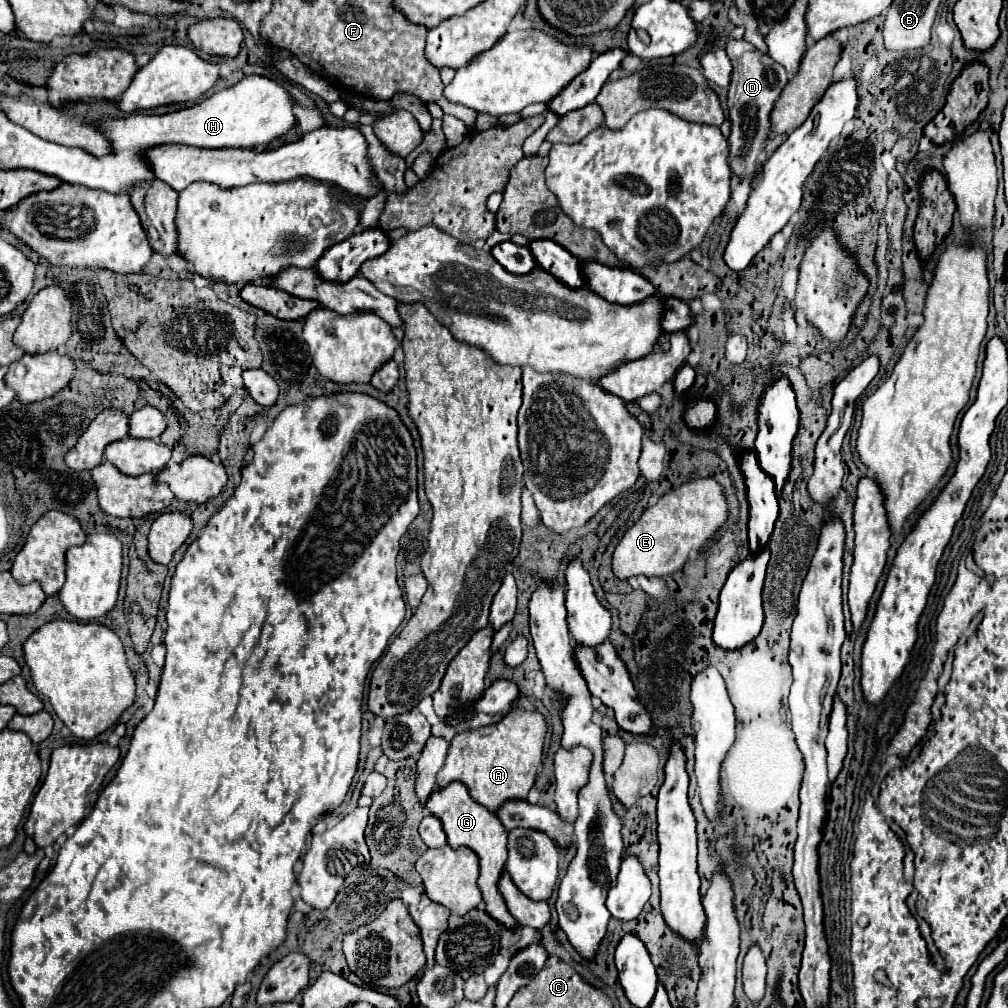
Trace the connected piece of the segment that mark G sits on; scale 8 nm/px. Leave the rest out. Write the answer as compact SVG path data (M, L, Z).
M451 783L447 789L443 791L435 791L427 805L425 805L435 817L441 819L443 829L447 833L447 843L457 849L457 847L469 847L477 853L479 857L479 865L481 865L481 873L479 873L479 889L483 893L483 901L485 901L485 911L501 925L505 925L507 929L515 931L519 927L519 923L515 921L515 917L507 911L505 899L497 889L497 881L503 873L503 865L507 861L507 829L501 825L501 821L497 819L495 813L491 813L489 809L485 809L483 805L479 805L477 801L473 801L467 793L467 789L463 789L463 783Z

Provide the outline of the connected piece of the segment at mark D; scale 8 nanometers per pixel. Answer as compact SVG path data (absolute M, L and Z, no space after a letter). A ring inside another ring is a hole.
M727 37L725 53L733 65L731 85L727 91L727 107L729 107L729 119L731 119L729 165L737 177L751 181L759 173L759 169L755 167L755 159L763 151L763 145L767 141L767 129L771 127L769 113L771 113L775 101L779 99L783 85L787 83L787 71L779 63L771 61L771 57L767 53L761 53L745 39Z

